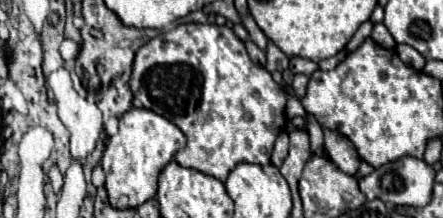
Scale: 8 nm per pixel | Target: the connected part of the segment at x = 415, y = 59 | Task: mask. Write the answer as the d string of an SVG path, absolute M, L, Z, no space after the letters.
M398 44L398 46L396 46L396 52L398 52L398 56L402 58L404 64L408 64L408 66L412 66L412 68L416 68L416 70L422 70L424 64L426 64L426 60L422 58L422 54L418 54L418 50L414 50L412 46L402 46L402 44Z

